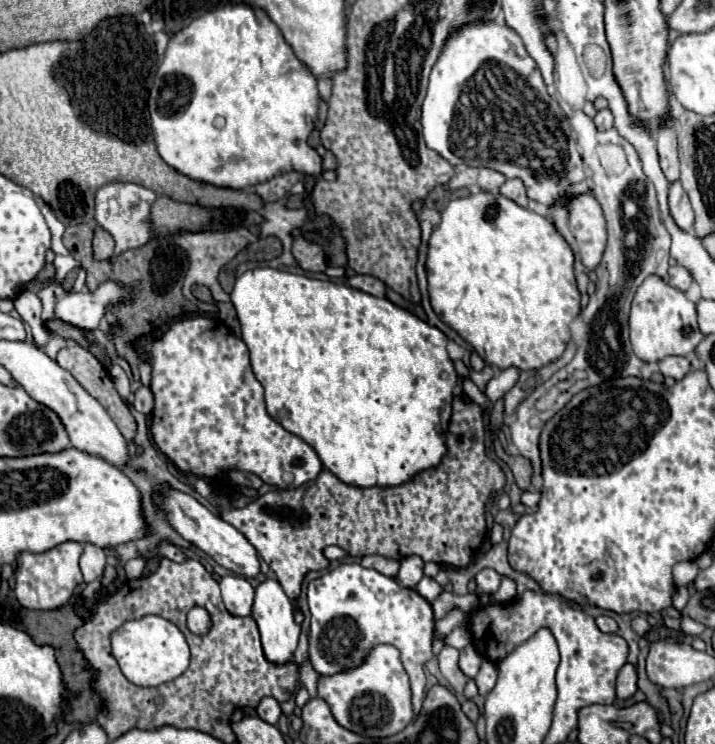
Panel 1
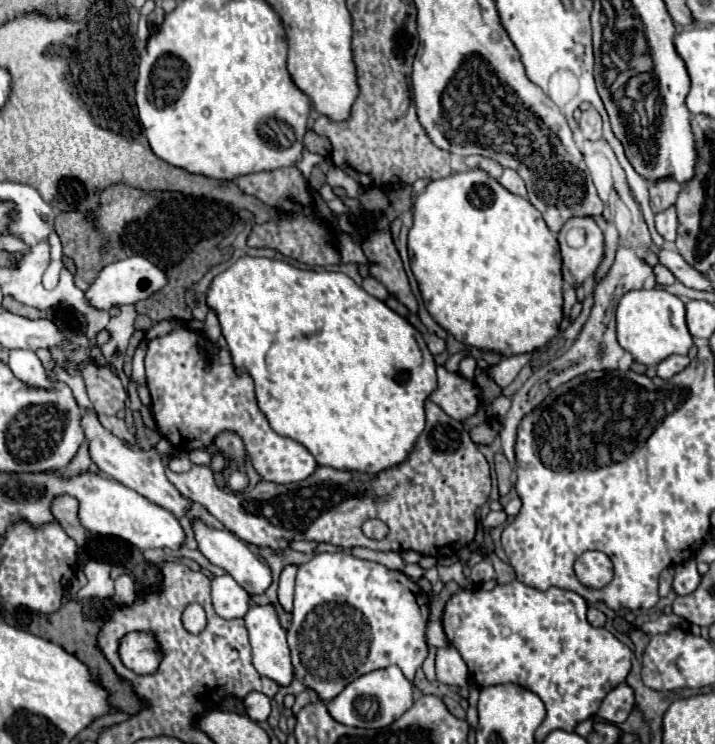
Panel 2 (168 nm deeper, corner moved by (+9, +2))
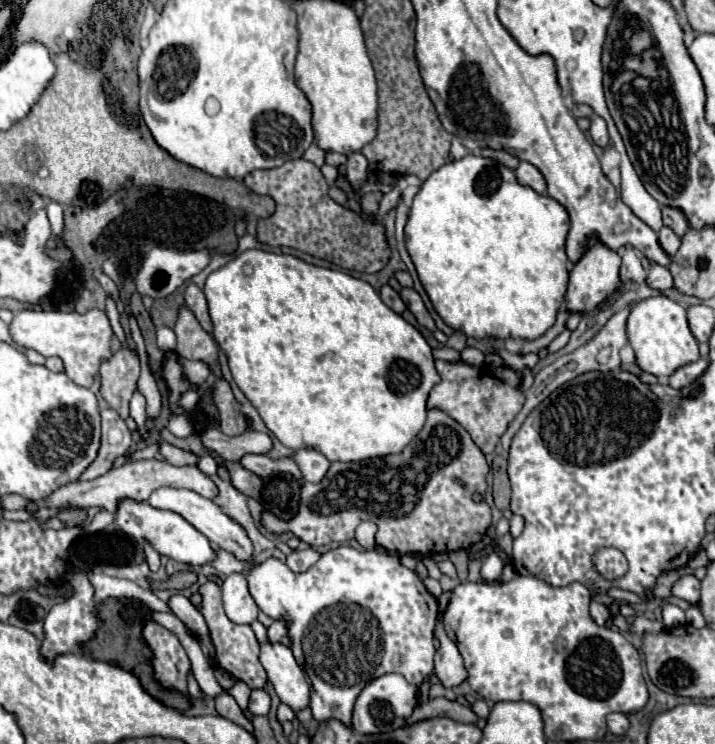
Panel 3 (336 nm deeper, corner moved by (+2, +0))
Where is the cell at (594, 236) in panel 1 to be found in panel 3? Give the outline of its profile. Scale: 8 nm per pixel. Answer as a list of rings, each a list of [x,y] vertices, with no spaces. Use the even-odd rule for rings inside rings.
[[[591,238],[587,252],[573,266],[573,270],[569,274],[569,286],[567,286],[567,294],[565,294],[567,310],[569,312],[591,312],[603,300],[607,300],[611,294],[615,294],[619,290],[619,284],[621,284],[621,280],[619,280],[619,266],[621,266],[619,254],[609,250],[601,242],[597,242],[597,238]]]

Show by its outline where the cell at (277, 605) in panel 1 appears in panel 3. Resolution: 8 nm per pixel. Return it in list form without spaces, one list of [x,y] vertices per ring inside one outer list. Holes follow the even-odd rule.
[[[259,620],[251,622],[251,628],[257,640],[261,642],[261,664],[279,700],[295,712],[307,708],[309,706],[309,682],[301,666],[295,662],[293,652],[283,644],[271,644],[267,640],[267,628]]]

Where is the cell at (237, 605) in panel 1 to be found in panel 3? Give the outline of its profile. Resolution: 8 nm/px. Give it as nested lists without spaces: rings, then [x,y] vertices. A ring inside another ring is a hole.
[[[231,574],[221,584],[225,614],[235,624],[251,624],[257,618],[257,604],[247,588],[247,578],[243,574]]]

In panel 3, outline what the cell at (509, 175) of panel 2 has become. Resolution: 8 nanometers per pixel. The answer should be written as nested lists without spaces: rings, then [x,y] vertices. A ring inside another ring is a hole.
[[[521,162],[519,168],[515,170],[515,174],[517,174],[517,180],[519,180],[521,184],[533,188],[533,190],[539,192],[539,194],[547,194],[547,182],[545,182],[543,174],[541,174],[533,164]]]

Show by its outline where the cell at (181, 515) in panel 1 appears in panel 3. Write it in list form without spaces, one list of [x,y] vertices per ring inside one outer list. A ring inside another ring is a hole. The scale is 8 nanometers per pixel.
[[[339,546],[325,552],[317,564],[299,574],[295,574],[285,562],[269,558],[251,568],[247,582],[257,606],[273,620],[287,622],[293,656],[313,684],[311,712],[317,722],[335,718],[351,728],[353,704],[359,692],[371,680],[387,672],[397,672],[403,674],[407,682],[419,686],[433,672],[433,628],[437,622],[437,598],[427,592],[413,570],[401,564],[397,554],[391,556],[379,548],[359,552],[351,546]]]

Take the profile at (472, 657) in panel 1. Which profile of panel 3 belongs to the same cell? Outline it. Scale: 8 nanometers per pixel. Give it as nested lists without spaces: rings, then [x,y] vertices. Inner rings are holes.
[[[440,620],[435,626],[435,636],[440,642],[439,650],[435,654],[435,670],[433,674],[439,678],[439,682],[445,688],[459,686],[467,678],[467,670],[463,668],[463,658],[459,656],[459,650],[455,642],[447,636]]]

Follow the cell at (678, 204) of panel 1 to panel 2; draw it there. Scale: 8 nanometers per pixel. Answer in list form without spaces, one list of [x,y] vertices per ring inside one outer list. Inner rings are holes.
[[[670,206],[670,208],[656,214],[656,230],[662,234],[664,240],[668,240],[668,242],[676,240],[678,218],[676,218],[676,208],[674,206]]]

